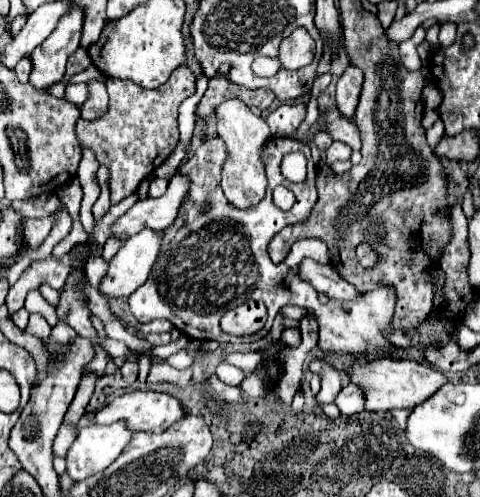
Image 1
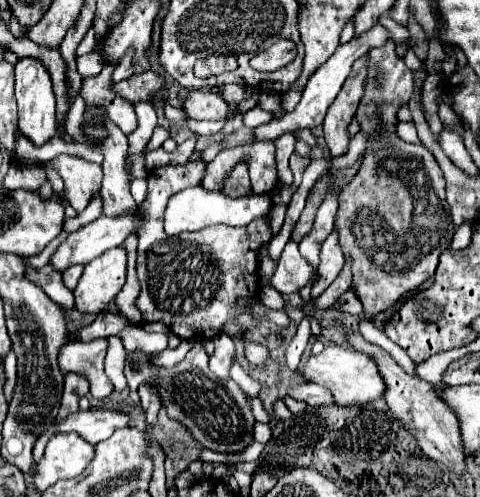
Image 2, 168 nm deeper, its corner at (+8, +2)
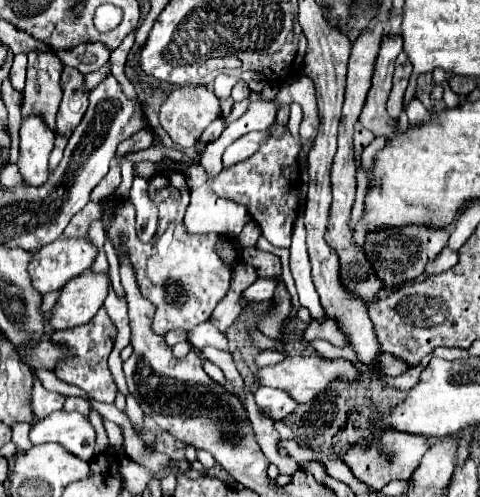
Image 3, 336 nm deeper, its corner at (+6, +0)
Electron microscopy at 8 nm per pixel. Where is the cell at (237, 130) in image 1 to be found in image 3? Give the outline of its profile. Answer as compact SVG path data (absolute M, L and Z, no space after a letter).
M186 84L166 96L158 116L160 116L160 126L170 134L174 144L178 144L180 148L190 148L198 142L198 138L206 130L206 126L222 116L222 108L220 108L220 100L216 98L216 94L212 90L208 90L206 86Z

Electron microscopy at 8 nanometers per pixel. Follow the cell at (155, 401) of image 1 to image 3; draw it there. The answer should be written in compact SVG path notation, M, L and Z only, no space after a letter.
M54 412L36 422L30 430L32 444L58 442L78 458L90 462L96 446L96 430L90 420L80 412Z

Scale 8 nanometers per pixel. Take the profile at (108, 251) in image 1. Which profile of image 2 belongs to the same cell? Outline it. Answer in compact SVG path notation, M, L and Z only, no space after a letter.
M78 264L71 266L62 273L63 283L68 289L74 290L77 286L78 280L83 272L83 268L83 265Z

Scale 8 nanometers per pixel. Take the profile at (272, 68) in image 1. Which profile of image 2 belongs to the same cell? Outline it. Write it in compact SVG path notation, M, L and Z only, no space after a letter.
M278 40L274 46L264 50L262 54L254 56L250 64L260 72L272 72L272 70L278 70L278 68L286 66L288 62L292 62L294 56L296 56L296 44L290 40Z

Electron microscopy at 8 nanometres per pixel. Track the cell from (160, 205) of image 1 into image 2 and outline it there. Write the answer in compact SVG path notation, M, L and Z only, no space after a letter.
M134 214L134 216L118 216L118 218L108 218L108 216L100 216L98 220L82 226L80 230L68 234L68 238L64 242L60 242L60 246L56 248L56 252L50 256L50 266L56 270L56 272L64 272L66 268L74 266L74 264L88 264L90 260L98 258L100 254L104 254L106 250L110 248L116 248L120 246L128 234L136 232L138 226L140 226L140 214Z

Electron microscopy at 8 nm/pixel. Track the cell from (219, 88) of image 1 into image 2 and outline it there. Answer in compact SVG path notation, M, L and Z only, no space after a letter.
M226 84L222 96L224 96L224 100L226 100L228 104L238 104L238 102L242 102L242 100L246 98L246 92L248 92L248 90L246 90L244 86L238 86L238 84Z

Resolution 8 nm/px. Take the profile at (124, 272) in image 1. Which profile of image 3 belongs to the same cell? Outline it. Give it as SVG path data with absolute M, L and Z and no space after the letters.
M94 270L82 272L80 276L76 276L64 286L62 296L58 298L52 310L50 324L56 330L86 324L104 304L108 296L108 288L110 288L108 274Z

